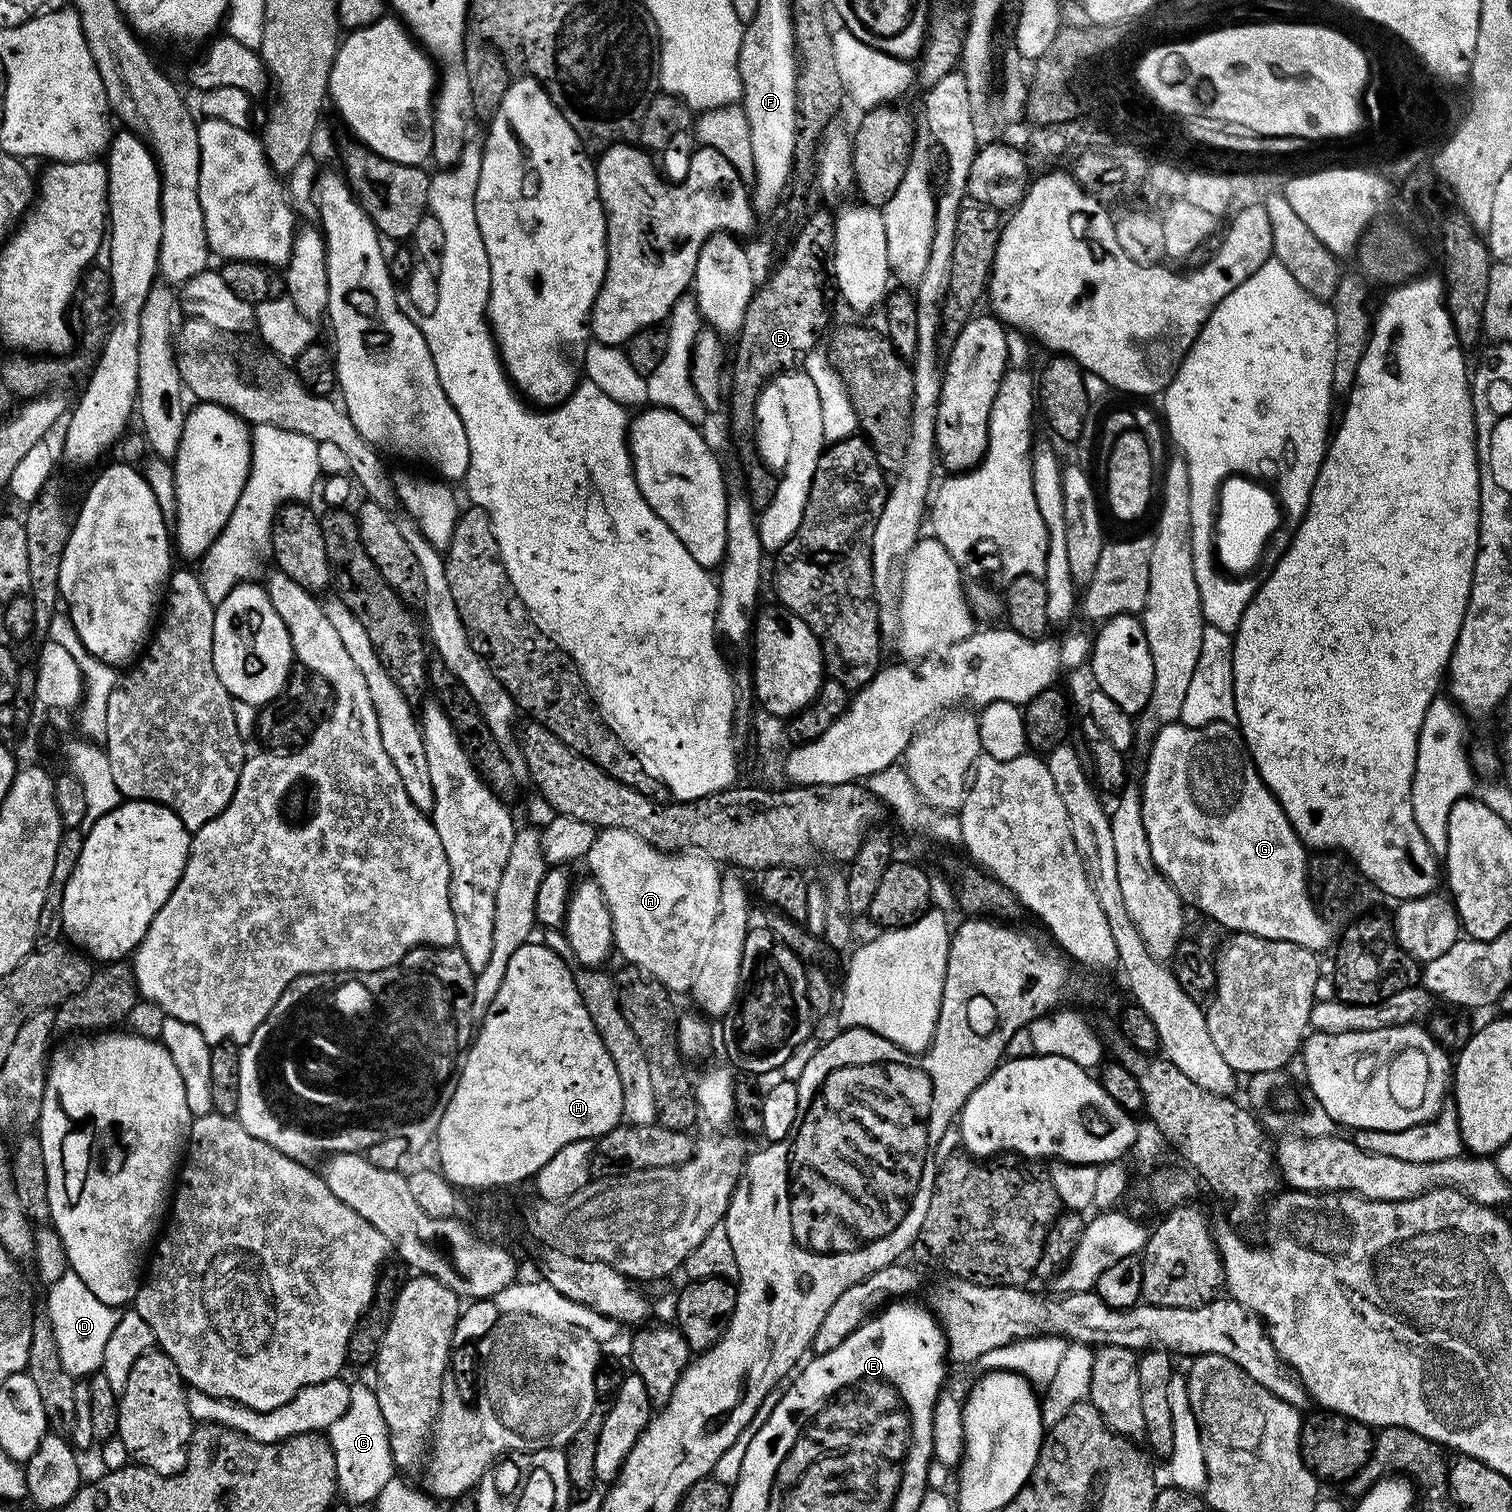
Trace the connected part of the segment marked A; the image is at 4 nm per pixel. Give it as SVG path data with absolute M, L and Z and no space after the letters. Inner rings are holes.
M605 828L597 831L596 841L590 846L586 857L586 865L590 871L591 879L598 882L598 886L602 890L602 894L606 898L606 906L612 915L612 941L617 953L621 952L626 959L632 964L637 964L641 968L641 973L649 972L651 979L657 985L665 984L668 988L680 992L689 987L693 980L693 973L697 966L697 957L699 954L699 946L705 941L706 933L712 925L712 920L718 914L719 908L719 886L721 879L721 869L718 867L717 861L709 860L703 854L677 854L675 852L663 852L654 846L650 846L642 838L638 838L638 834L634 834L630 830L622 830L621 828Z

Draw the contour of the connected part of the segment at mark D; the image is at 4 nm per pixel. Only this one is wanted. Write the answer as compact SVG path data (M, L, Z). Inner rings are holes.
M65 1270L57 1280L51 1281L49 1288L52 1289L48 1292L46 1319L52 1328L62 1366L66 1366L73 1378L87 1378L93 1372L101 1371L104 1366L106 1342L120 1320L120 1312L106 1302L98 1302L98 1298L94 1298L94 1294L86 1290L86 1282L82 1282L82 1278L78 1278L78 1274L71 1270Z

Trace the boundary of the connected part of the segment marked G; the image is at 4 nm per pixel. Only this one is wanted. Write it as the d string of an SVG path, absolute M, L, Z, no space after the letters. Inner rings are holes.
M1214 722L1206 726L1186 726L1182 723L1164 724L1151 737L1148 748L1148 761L1144 764L1144 785L1138 789L1140 805L1142 806L1142 822L1146 826L1146 838L1150 842L1150 854L1158 866L1161 874L1170 881L1174 890L1180 895L1181 900L1189 909L1197 908L1205 912L1212 920L1217 920L1224 928L1229 928L1229 933L1245 932L1246 934L1260 935L1266 939L1276 939L1282 942L1297 943L1298 946L1309 948L1310 951L1320 954L1328 943L1331 945L1332 928L1320 917L1320 912L1315 908L1313 897L1310 895L1310 885L1306 875L1306 848L1282 810L1274 794L1264 784L1264 779L1258 774L1248 747L1244 745L1236 724L1223 724Z

